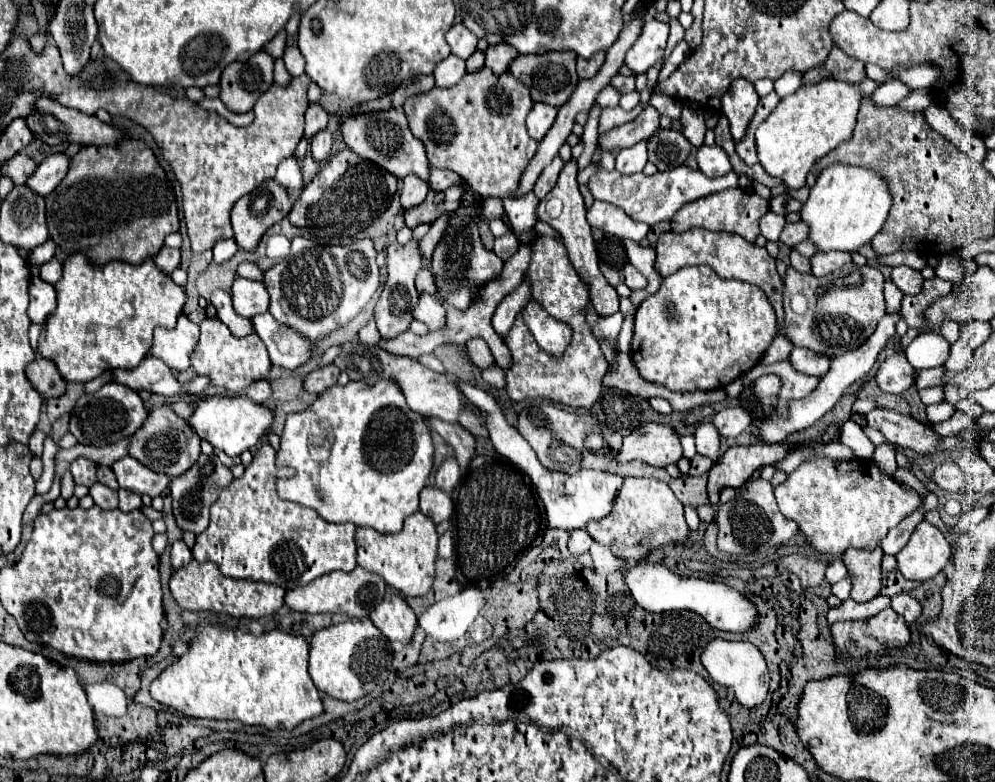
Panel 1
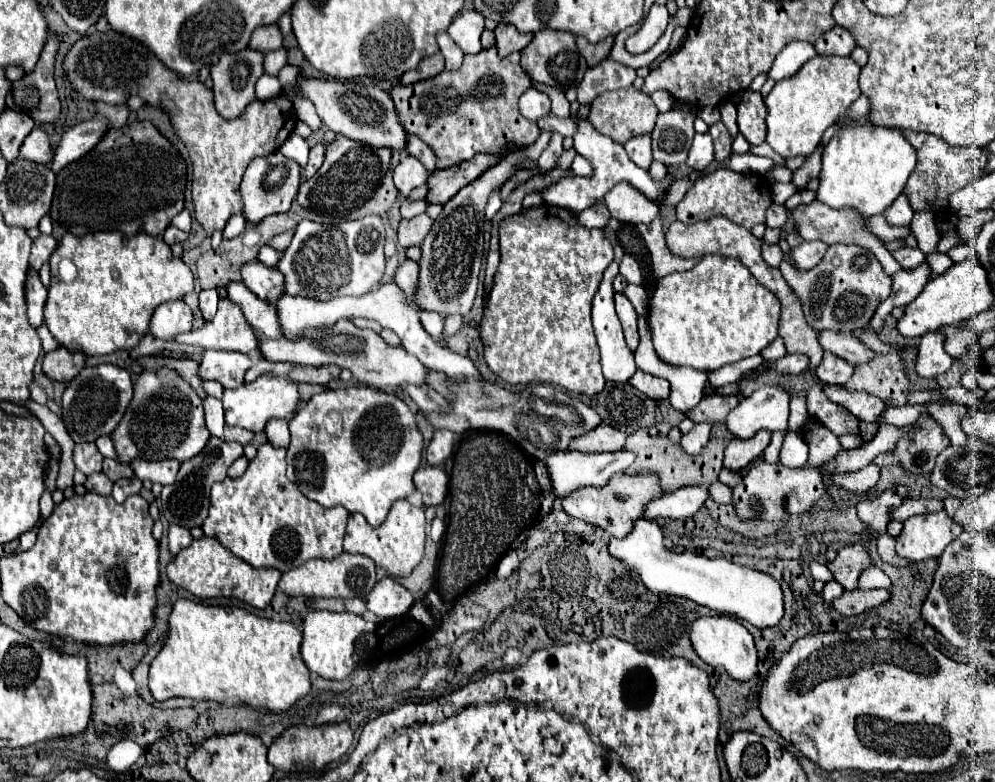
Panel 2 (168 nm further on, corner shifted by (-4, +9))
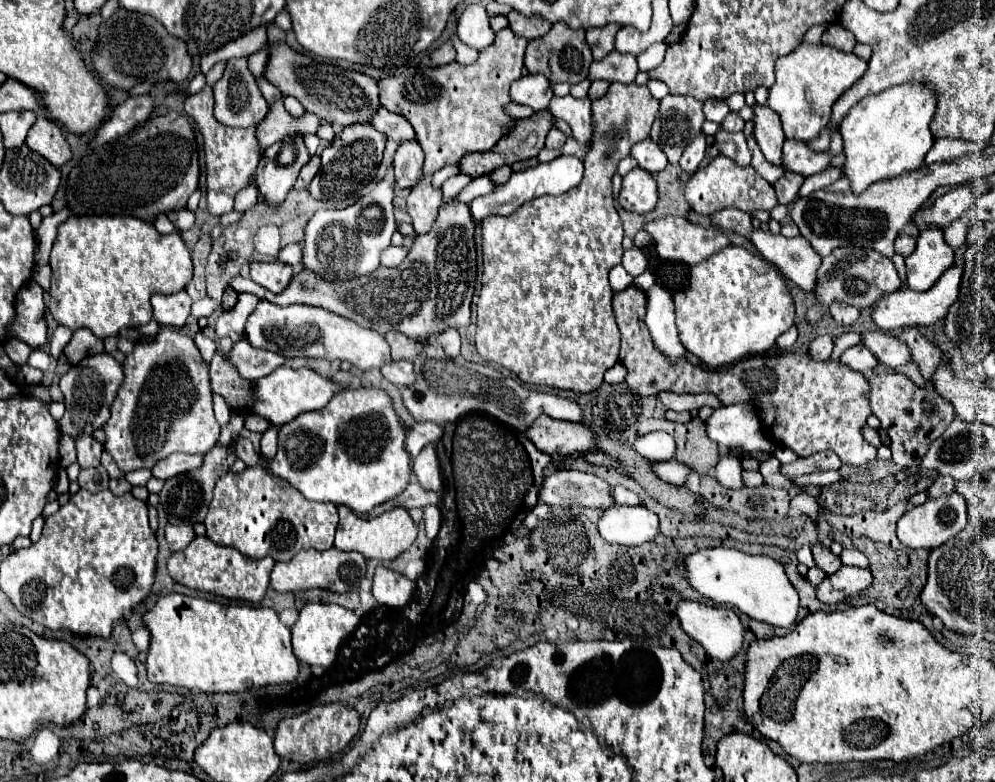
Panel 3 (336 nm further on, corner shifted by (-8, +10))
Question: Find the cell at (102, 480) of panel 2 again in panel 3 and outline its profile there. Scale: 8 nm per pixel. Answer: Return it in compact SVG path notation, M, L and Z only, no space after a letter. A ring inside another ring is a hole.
M101 465L99 467L89 467L89 469L81 469L77 483L81 485L81 489L97 493L97 491L105 491L107 489L109 475Z

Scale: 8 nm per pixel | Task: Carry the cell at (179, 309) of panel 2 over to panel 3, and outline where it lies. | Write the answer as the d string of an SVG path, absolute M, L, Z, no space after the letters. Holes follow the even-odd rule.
M179 291L179 293L153 293L151 295L151 305L153 305L153 317L159 325L165 327L175 327L181 329L185 325L185 319L189 317L191 311L191 297L187 295L187 291Z

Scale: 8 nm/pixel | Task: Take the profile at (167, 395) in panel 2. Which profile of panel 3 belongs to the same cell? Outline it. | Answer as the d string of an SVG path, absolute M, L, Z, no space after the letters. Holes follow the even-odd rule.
M163 327L151 341L135 343L133 351L123 361L123 373L125 379L109 407L111 417L103 425L105 451L115 459L121 471L127 473L133 469L151 469L155 461L171 453L207 453L215 445L215 439L219 437L219 423L213 415L209 367L191 337L179 333L177 329Z

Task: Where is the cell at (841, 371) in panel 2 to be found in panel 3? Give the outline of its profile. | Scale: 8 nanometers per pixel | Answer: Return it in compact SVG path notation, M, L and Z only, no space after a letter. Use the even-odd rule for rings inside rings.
M865 345L849 347L841 355L841 361L843 363L849 363L849 367L855 367L855 371L861 371L861 373L869 373L869 371L873 371L879 365L877 357Z

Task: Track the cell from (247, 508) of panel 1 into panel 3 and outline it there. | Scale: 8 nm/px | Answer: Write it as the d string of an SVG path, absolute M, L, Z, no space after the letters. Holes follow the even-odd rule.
M249 467L241 473L225 473L215 489L205 517L207 537L217 545L241 551L245 557L289 561L301 549L329 549L337 529L337 507L333 503L305 501L285 479L273 477L265 467Z

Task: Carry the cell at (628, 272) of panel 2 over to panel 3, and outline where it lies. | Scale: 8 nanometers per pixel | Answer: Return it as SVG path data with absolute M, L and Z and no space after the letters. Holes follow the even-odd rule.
M631 247L631 249L625 249L621 265L627 269L627 273L631 277L637 277L647 269L647 257L645 257L645 253L641 249Z

